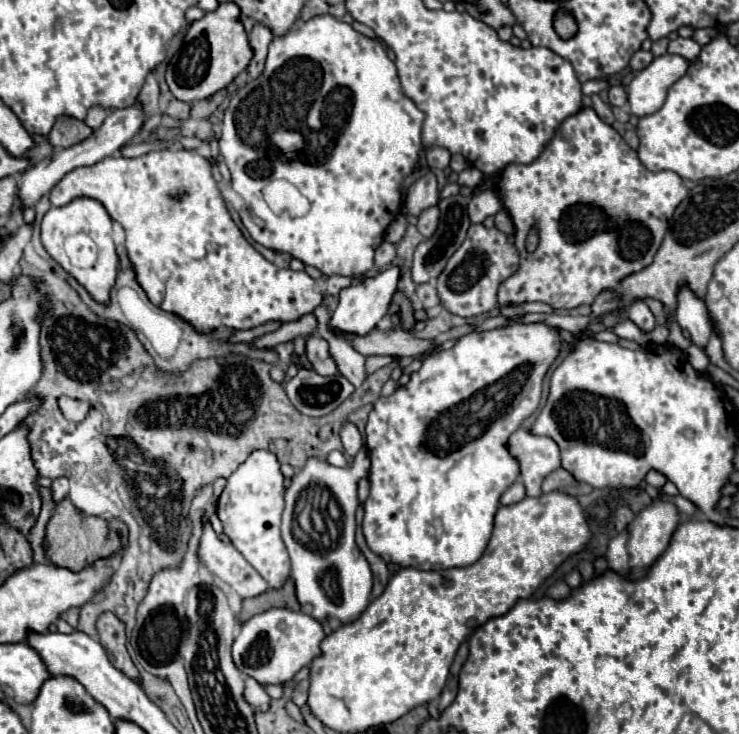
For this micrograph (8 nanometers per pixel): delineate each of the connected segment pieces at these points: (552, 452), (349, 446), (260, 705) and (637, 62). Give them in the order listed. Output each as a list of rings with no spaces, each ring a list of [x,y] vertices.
[[[518,428],[510,436],[510,452],[520,460],[520,480],[528,496],[540,496],[542,480],[560,468],[560,450],[548,436],[536,436],[526,428]]]
[[[344,422],[342,424],[340,438],[342,438],[342,444],[344,444],[348,456],[354,456],[362,448],[362,434],[352,422]]]
[[[246,678],[246,692],[244,692],[248,704],[256,710],[256,712],[264,712],[270,706],[270,696],[264,692],[264,688],[254,680],[254,678]]]
[[[638,50],[638,52],[632,56],[632,60],[630,60],[630,68],[636,70],[636,72],[638,72],[638,70],[644,70],[644,68],[652,62],[652,58],[654,58],[654,56],[652,56],[650,52]]]

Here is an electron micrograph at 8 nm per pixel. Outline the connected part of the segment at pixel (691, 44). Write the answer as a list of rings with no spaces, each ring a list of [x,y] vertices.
[[[676,38],[676,40],[670,40],[670,44],[668,44],[668,52],[670,54],[680,54],[680,56],[684,56],[686,60],[696,60],[698,58],[698,54],[700,54],[700,44],[698,42],[694,42],[692,38]]]

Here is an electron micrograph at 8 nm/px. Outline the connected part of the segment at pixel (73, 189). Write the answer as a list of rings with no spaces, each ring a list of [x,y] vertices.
[[[178,148],[148,152],[140,158],[104,158],[94,166],[74,168],[68,172],[50,190],[48,198],[52,206],[64,206],[80,196],[90,196],[102,202],[110,218],[124,226],[130,262],[150,302],[166,312],[182,316],[200,332],[210,332],[220,326],[250,330],[268,320],[290,322],[314,312],[322,302],[322,294],[314,292],[314,280],[306,272],[278,268],[246,242],[224,206],[210,172],[210,162],[194,150]]]

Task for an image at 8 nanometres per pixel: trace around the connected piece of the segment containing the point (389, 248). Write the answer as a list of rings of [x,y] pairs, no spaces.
[[[382,242],[382,246],[376,248],[374,264],[376,264],[376,268],[380,270],[380,268],[388,266],[394,258],[396,258],[396,248],[394,248],[394,244],[390,244],[390,242]]]

